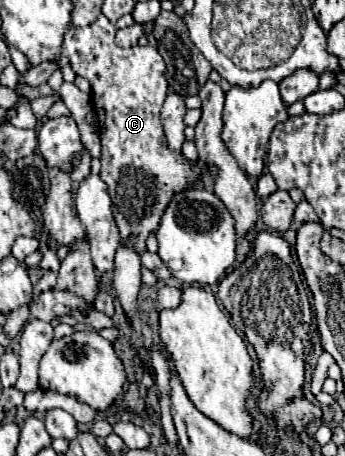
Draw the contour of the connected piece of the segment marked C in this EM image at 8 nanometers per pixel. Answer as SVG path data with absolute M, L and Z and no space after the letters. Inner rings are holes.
M100 16L96 22L92 22L86 28L76 28L76 26L68 28L64 34L62 54L66 54L66 60L74 66L76 74L86 78L92 86L92 106L98 114L98 132L102 140L100 178L108 184L110 196L114 200L114 218L122 242L130 244L132 248L138 248L138 254L142 254L146 250L148 234L158 230L162 212L166 210L170 196L200 180L200 170L196 168L196 164L186 160L182 154L174 154L166 146L166 138L160 122L160 108L168 94L164 60L158 54L158 50L152 46L138 46L136 50L124 50L116 46L114 24L106 16Z

